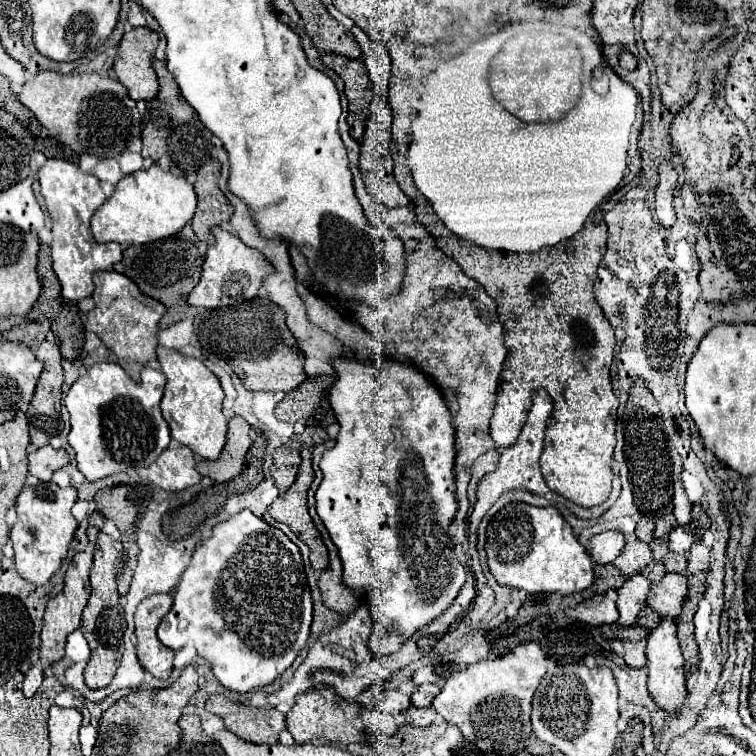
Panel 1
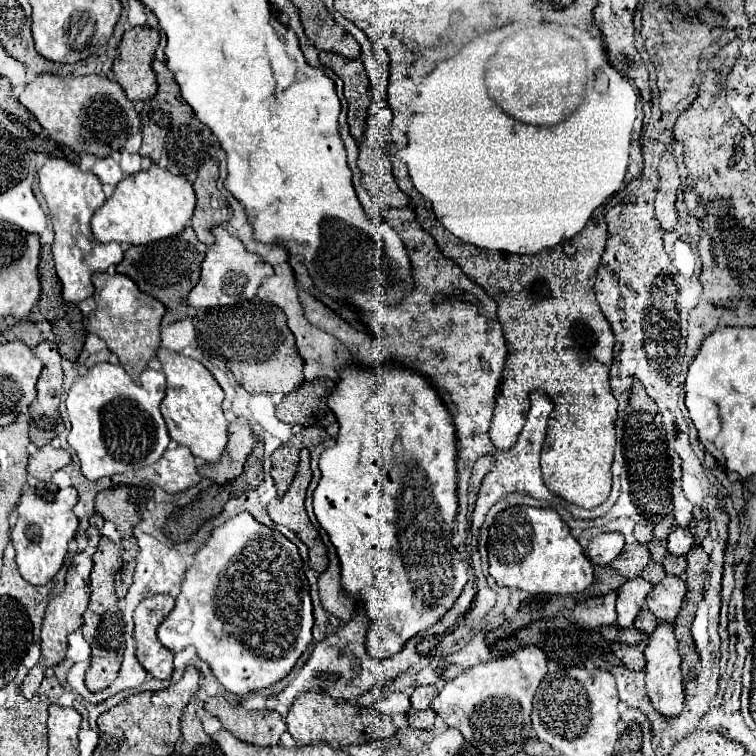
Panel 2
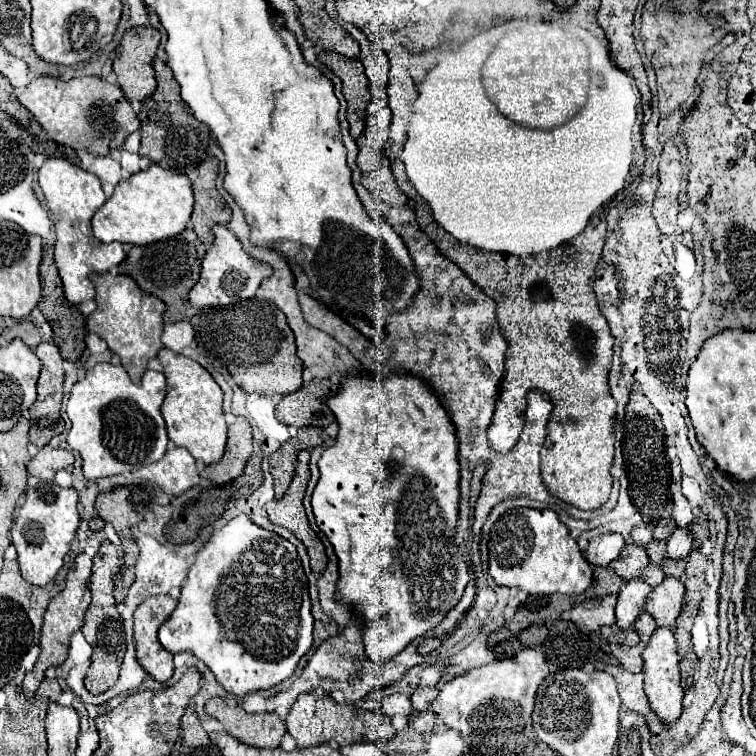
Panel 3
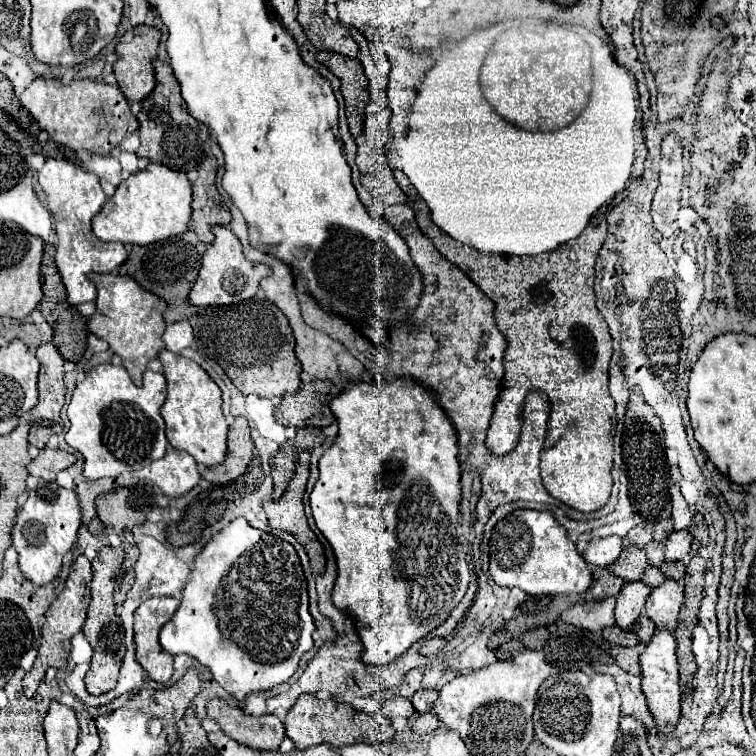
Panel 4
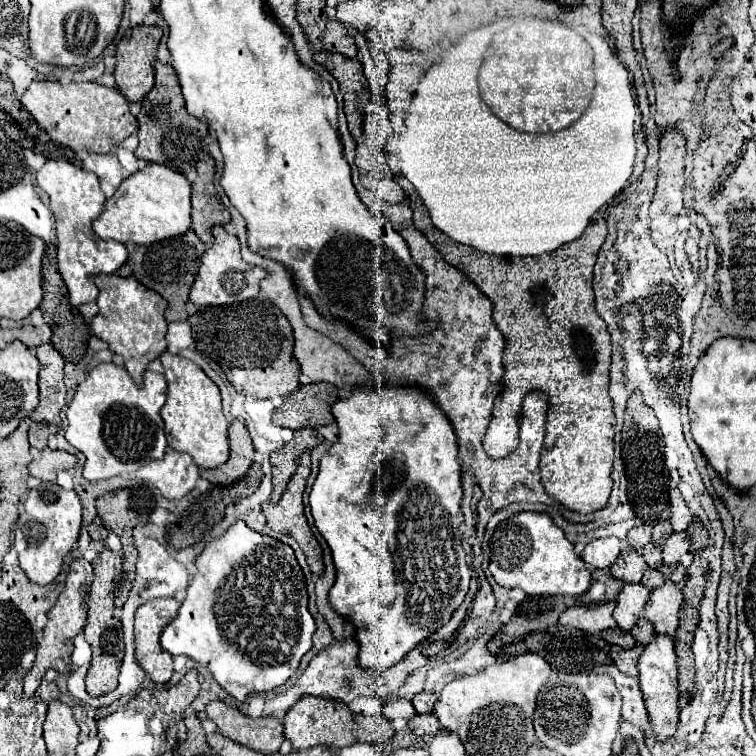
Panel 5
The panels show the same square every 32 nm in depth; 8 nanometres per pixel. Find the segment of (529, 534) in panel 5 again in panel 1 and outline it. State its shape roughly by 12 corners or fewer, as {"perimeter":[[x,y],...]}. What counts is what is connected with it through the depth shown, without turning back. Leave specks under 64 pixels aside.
{"perimeter":[[502,508],[486,554],[500,586],[574,594],[592,558],[556,508]]}

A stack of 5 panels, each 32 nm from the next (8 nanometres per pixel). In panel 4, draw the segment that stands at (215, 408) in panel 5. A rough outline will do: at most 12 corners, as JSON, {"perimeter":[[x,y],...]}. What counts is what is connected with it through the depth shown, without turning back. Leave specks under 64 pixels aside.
{"perimeter":[[160,352],[166,438],[202,466],[226,458],[222,392],[194,362]]}

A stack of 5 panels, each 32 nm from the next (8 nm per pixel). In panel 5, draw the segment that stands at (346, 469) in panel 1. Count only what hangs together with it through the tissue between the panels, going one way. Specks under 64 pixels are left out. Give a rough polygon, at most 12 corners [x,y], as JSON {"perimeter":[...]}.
{"perimeter":[[362,386],[310,492],[334,612],[386,670],[464,602],[454,430]]}

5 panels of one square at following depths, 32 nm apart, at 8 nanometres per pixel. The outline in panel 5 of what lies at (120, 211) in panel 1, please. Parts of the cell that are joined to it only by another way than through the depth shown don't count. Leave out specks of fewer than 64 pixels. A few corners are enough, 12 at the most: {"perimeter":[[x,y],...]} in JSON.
{"perimeter":[[148,164],[92,226],[146,246],[186,234],[190,182]]}

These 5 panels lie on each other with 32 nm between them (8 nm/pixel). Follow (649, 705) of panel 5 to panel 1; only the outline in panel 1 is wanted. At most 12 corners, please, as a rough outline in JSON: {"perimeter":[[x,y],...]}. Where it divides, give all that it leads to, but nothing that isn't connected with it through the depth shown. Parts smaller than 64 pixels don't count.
{"perimeter":[[676,624],[648,636],[648,692],[664,712],[686,698]]}

